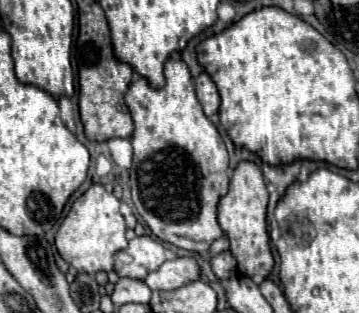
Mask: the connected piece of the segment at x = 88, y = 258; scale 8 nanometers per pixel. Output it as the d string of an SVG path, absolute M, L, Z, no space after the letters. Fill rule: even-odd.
M92 184L76 202L72 204L68 216L56 232L58 254L78 272L78 274L96 274L112 272L112 256L128 246L126 224L120 214L120 200L110 194L102 184Z

